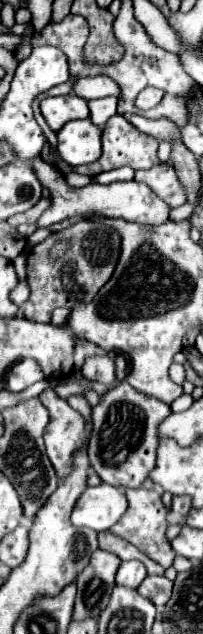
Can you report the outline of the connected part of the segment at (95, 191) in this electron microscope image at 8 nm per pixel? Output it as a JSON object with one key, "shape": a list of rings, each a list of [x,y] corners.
{"shape":[[[42,159],[34,161],[34,169],[36,175],[40,179],[42,185],[46,185],[50,195],[54,197],[54,203],[48,211],[44,211],[44,215],[40,217],[38,227],[50,227],[56,223],[62,223],[70,217],[82,217],[82,219],[90,219],[90,217],[108,217],[108,219],[124,219],[130,223],[140,223],[140,225],[162,225],[168,221],[168,207],[164,207],[162,199],[156,197],[152,193],[152,189],[144,183],[136,183],[136,181],[128,181],[128,183],[110,183],[110,185],[98,185],[98,183],[90,183],[84,189],[76,189],[70,187],[61,173],[58,173],[52,165],[48,165]]]}

